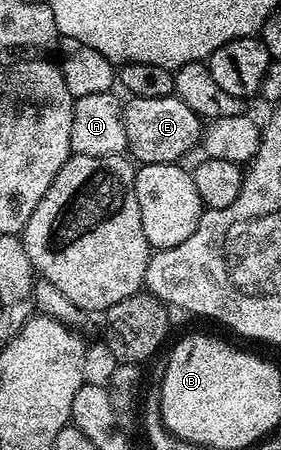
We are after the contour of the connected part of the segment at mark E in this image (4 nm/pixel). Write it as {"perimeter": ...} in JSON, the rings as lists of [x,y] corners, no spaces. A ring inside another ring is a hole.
{"perimeter":[[[129,97],[123,103],[126,124],[127,153],[137,163],[149,166],[163,162],[179,163],[202,142],[202,119],[178,97],[146,100]]]}

